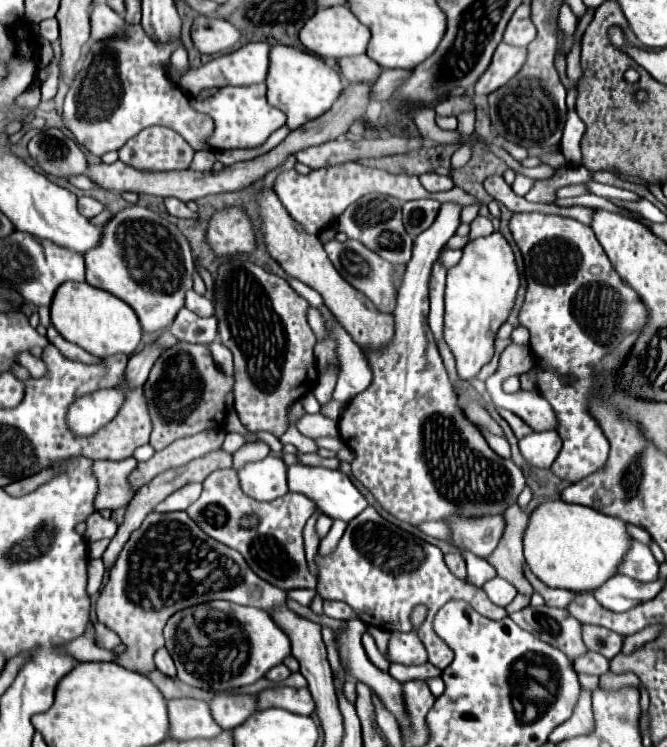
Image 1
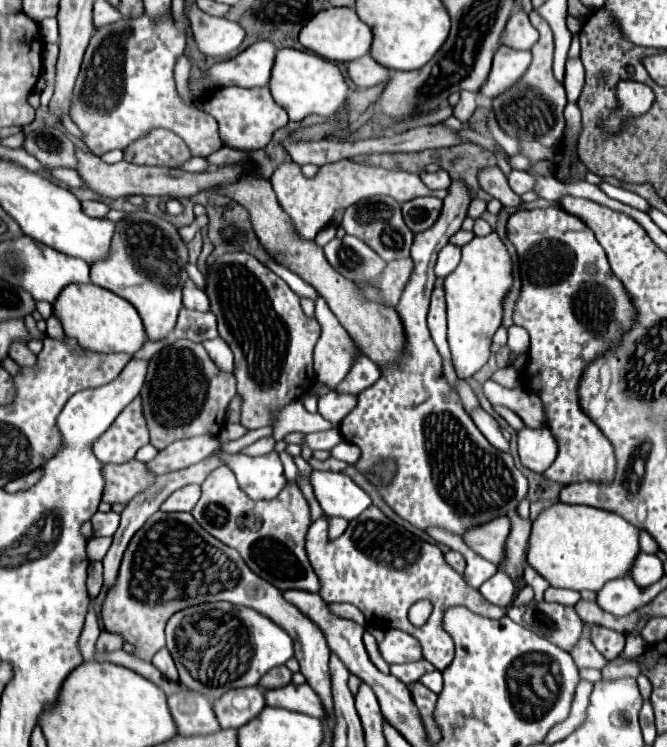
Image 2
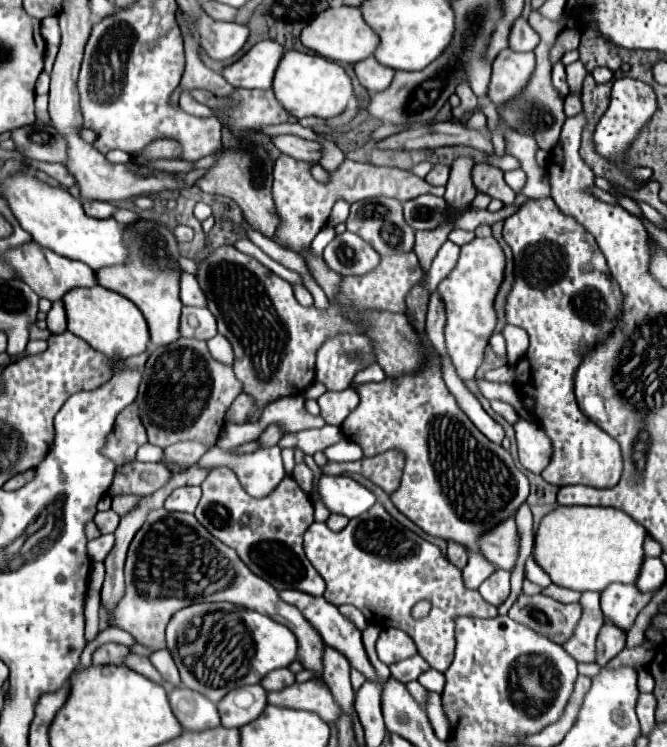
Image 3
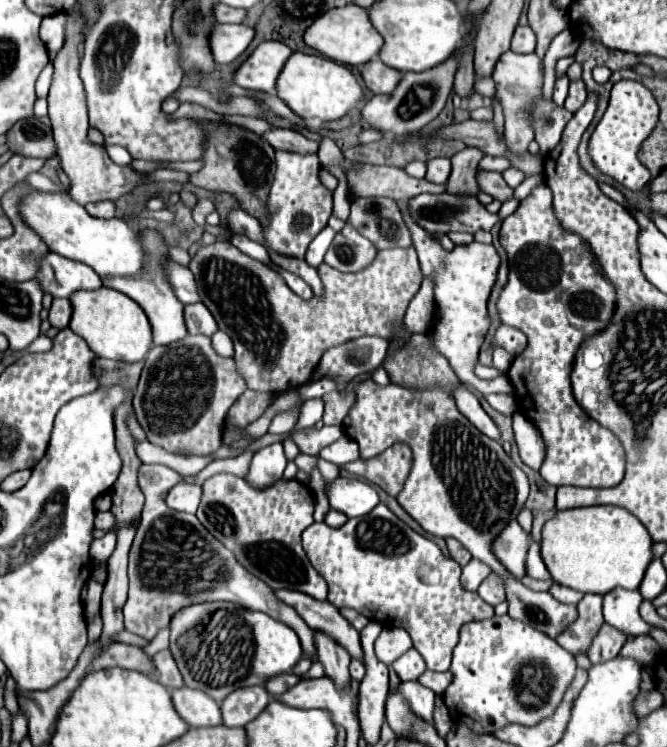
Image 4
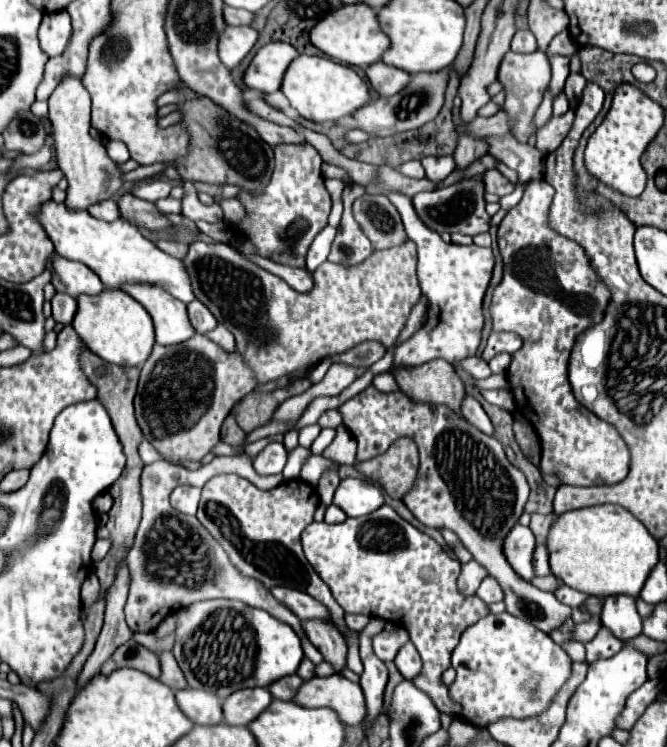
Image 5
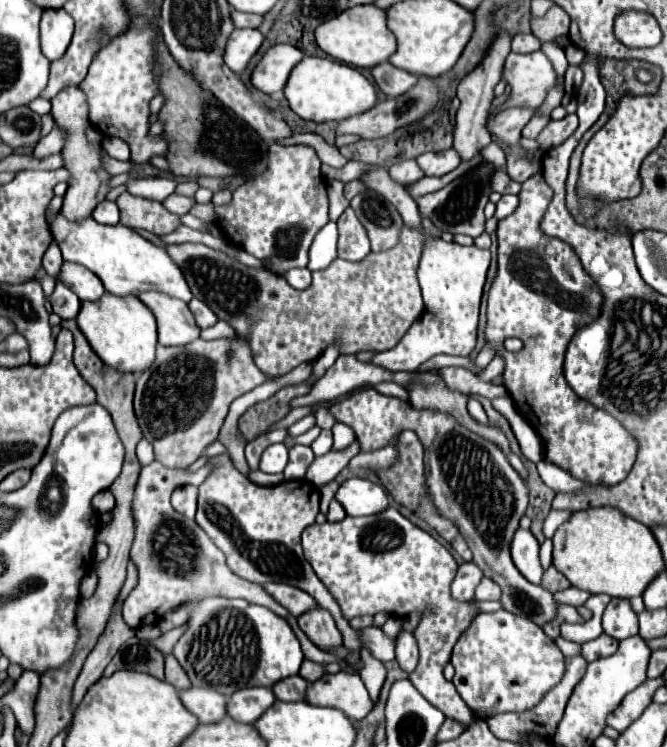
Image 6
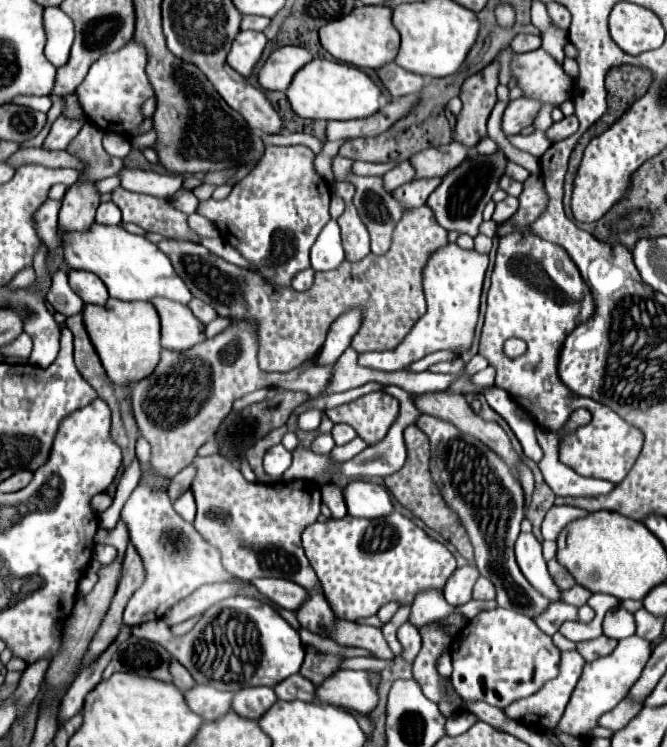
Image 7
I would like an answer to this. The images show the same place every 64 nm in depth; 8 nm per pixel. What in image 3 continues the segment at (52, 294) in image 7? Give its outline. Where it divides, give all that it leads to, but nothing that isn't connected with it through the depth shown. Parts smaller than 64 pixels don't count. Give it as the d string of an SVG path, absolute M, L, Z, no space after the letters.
M60 300L52 304L52 310L48 312L46 322L48 322L48 330L52 334L64 332L64 328L66 328L66 314L64 314L64 308L62 308L62 302Z

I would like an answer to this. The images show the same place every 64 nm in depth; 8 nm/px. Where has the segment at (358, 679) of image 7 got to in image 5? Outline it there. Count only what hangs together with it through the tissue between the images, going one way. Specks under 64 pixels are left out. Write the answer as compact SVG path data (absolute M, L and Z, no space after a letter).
M336 674L326 678L314 676L312 680L304 680L300 692L296 692L294 704L308 708L328 706L336 710L344 726L358 726L358 722L362 722L366 714L360 684L354 684L348 678Z

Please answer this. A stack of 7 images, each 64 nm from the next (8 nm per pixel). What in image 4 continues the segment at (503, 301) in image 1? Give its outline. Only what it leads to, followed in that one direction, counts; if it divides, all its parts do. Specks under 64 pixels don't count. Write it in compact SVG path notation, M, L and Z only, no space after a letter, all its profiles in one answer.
M400 202L406 226L412 232L414 248L423 274L423 279L430 274L434 278L434 302L438 308L438 320L434 326L434 348L448 358L456 376L460 376L462 384L474 384L476 374L474 366L478 362L478 352L484 342L484 336L490 328L490 314L488 314L488 298L494 288L500 256L492 244L472 242L466 246L456 246L452 252L444 252L440 248L440 241L422 230L408 214L408 206Z

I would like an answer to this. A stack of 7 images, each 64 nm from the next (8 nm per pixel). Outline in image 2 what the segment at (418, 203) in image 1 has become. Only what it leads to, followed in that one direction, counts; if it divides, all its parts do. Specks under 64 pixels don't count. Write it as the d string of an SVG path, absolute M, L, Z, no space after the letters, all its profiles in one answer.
M424 196L424 198L414 198L410 202L402 204L402 214L406 226L416 234L426 228L430 228L442 210L442 200L434 196Z

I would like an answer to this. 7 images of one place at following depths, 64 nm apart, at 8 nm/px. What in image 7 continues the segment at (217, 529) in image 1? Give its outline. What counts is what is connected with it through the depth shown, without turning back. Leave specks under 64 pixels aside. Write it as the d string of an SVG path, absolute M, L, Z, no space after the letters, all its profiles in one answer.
M214 454L206 458L196 458L198 474L192 480L194 498L198 504L198 520L194 520L196 530L222 552L222 564L224 568L234 574L236 578L250 582L254 578L282 578L282 580L294 580L304 590L312 592L316 588L318 578L312 570L308 558L304 556L302 544L298 544L300 534L306 526L314 524L320 514L320 486L312 480L280 480L276 484L260 484L260 482L248 482L238 466L230 462L226 456Z

